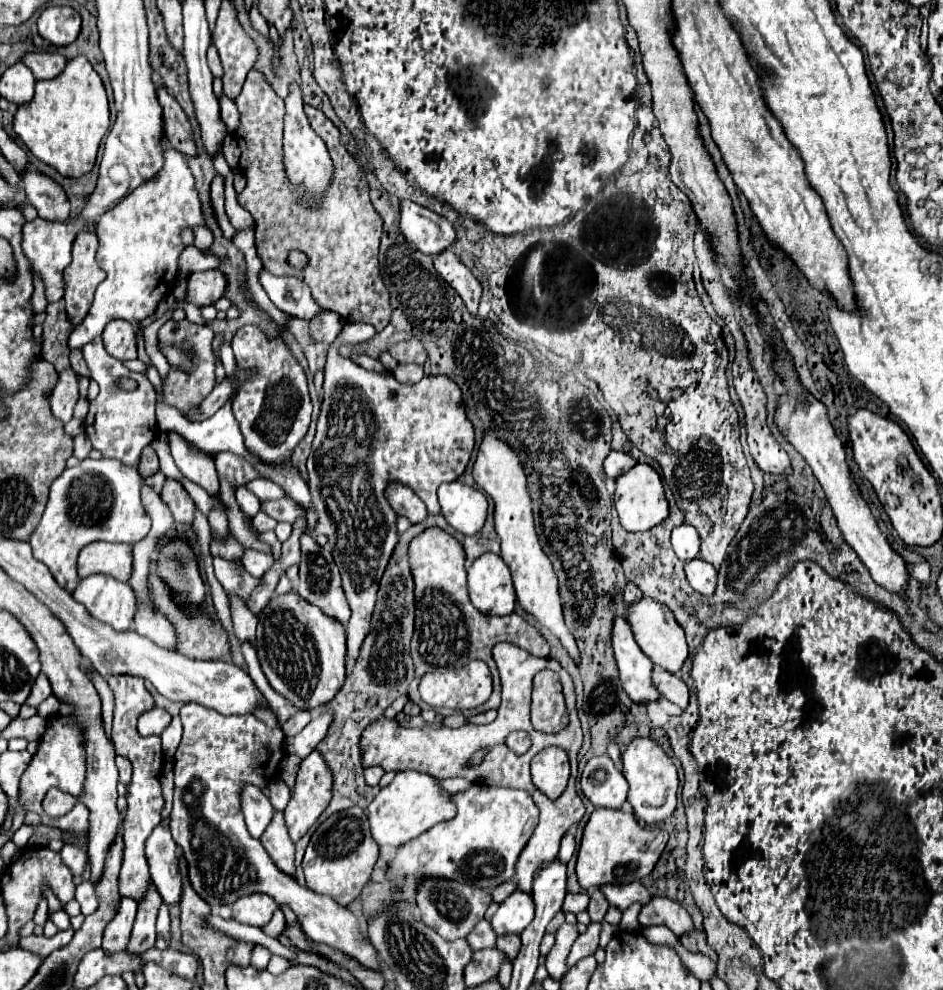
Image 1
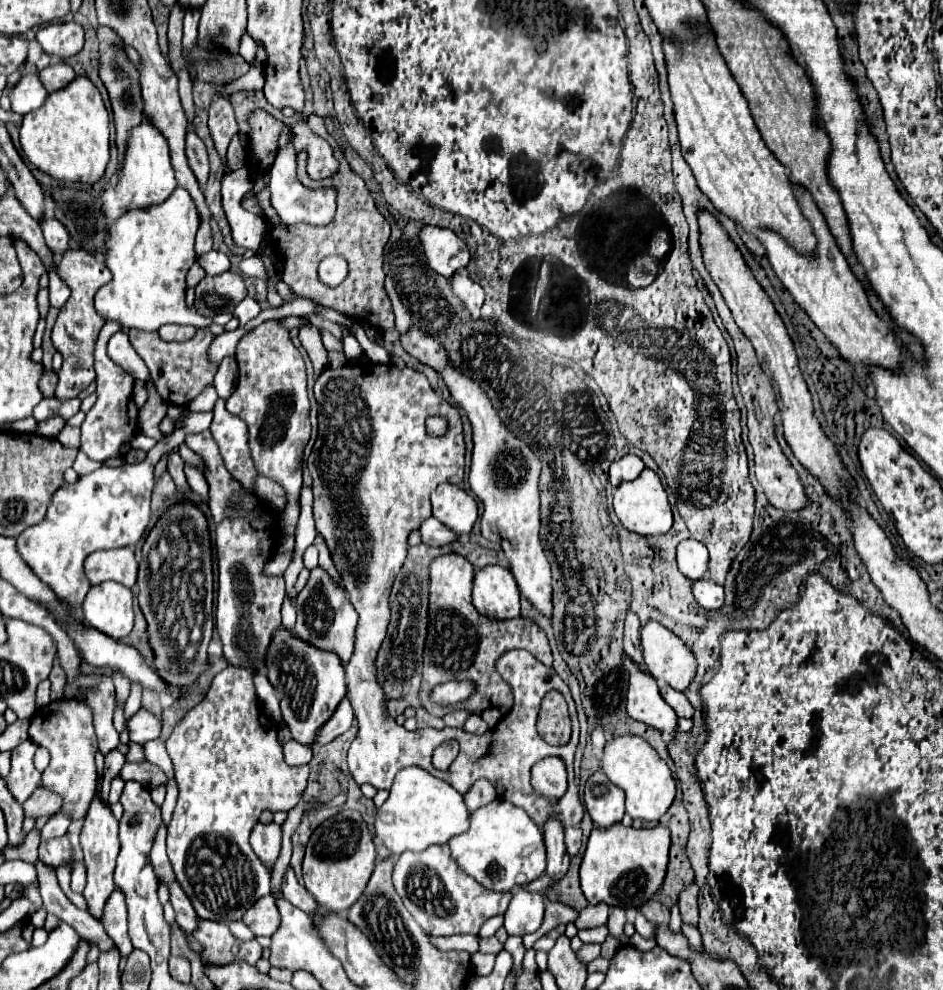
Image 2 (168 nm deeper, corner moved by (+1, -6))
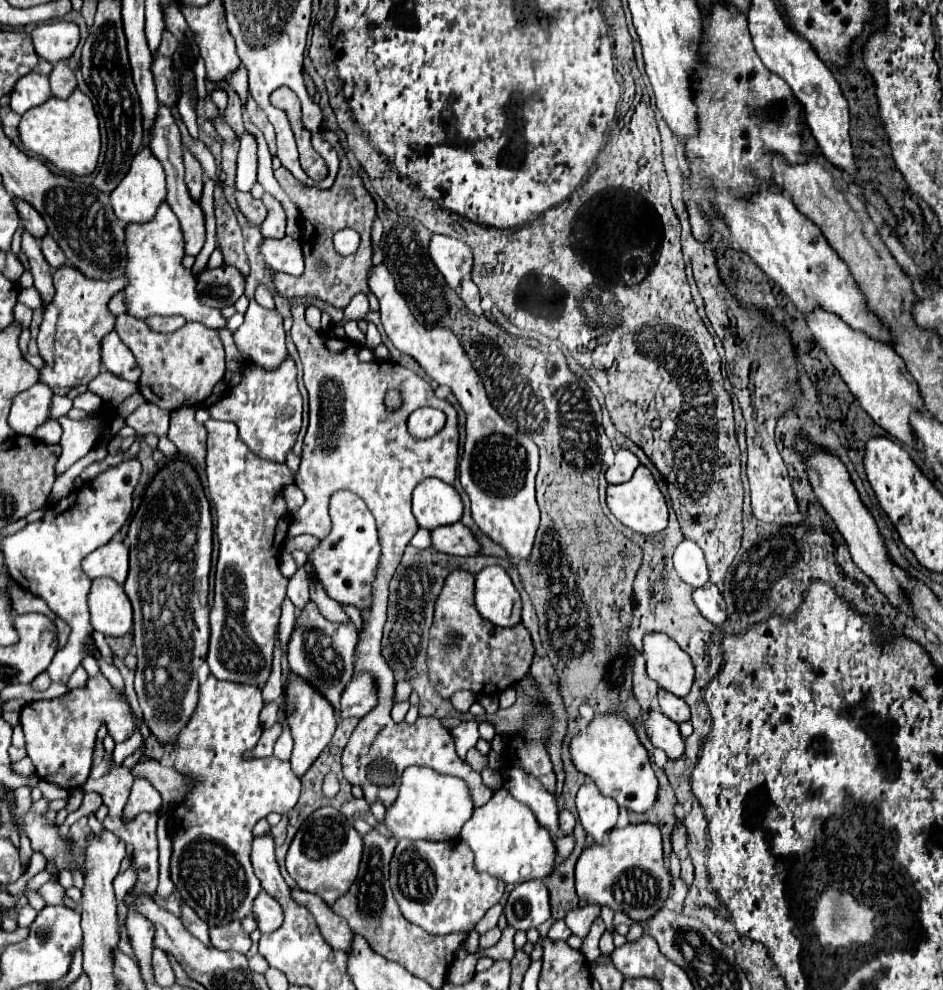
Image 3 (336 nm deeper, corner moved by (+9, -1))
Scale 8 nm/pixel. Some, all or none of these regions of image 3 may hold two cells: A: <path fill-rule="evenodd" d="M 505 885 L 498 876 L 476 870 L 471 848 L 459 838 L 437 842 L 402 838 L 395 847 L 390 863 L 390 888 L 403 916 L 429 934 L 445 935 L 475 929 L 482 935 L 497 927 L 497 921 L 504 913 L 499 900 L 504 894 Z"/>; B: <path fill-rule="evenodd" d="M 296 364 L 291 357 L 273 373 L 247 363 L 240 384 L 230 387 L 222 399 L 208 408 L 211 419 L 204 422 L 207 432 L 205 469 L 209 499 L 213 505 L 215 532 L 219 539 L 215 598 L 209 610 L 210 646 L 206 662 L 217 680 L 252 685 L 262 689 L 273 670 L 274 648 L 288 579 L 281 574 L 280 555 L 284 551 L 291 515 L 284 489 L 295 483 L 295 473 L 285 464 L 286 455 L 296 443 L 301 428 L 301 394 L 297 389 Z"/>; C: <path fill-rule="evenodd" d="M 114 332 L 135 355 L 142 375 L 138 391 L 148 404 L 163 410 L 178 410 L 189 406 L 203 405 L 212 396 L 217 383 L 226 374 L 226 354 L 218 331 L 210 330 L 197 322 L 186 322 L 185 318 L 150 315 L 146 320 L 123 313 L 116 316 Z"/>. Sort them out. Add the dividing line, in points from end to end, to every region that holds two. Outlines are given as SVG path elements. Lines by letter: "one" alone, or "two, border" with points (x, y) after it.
A: two, border (499, 904), (494, 905), (474, 926), (475, 928)
B: two, border (211, 418), (229, 420), (237, 429), (239, 437), (255, 453), (283, 463)
C: two, border (145, 320), (154, 331), (161, 332), (172, 331), (186, 322)

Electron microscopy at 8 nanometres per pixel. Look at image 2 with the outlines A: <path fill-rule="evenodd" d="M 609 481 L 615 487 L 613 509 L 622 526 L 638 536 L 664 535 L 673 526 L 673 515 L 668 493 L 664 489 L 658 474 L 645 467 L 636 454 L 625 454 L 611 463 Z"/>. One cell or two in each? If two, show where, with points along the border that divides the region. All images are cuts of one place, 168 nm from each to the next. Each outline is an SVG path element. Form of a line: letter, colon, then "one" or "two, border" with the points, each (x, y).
A: two, border (646, 468), (634, 479), (623, 481), (615, 488)

